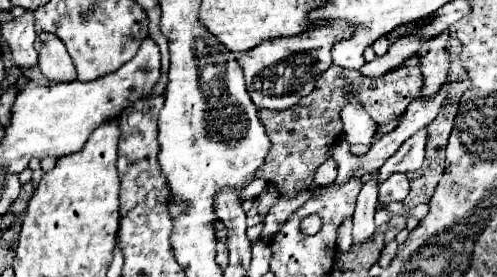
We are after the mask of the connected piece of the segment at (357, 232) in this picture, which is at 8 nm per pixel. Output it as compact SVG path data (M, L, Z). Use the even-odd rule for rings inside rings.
M376 182L364 184L358 194L358 206L356 206L356 212L352 218L354 242L366 242L374 234L374 230L376 230L376 224L374 224L376 202L378 202L378 184Z

